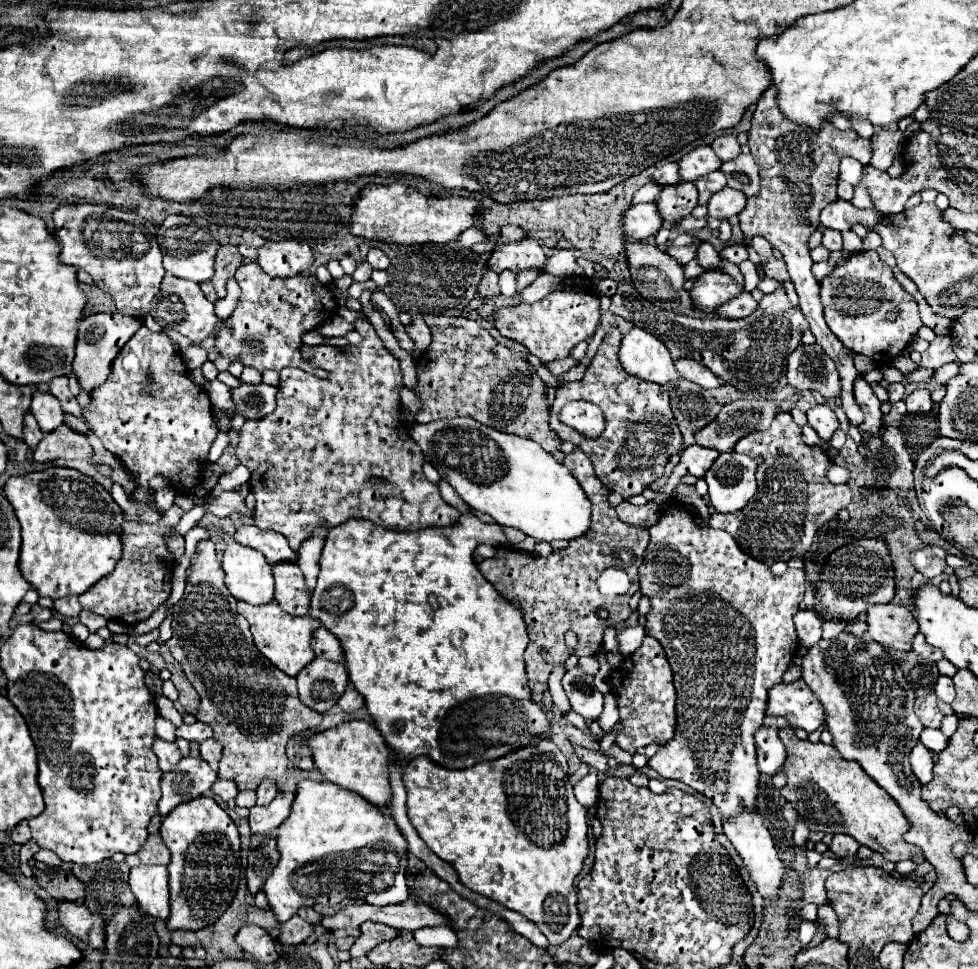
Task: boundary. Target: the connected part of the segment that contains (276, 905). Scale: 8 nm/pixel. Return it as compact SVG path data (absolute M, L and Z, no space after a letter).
M312 780L298 782L292 812L284 820L284 824L280 824L280 828L276 830L276 842L280 860L272 870L272 874L266 878L262 890L278 924L290 920L300 906L336 904L338 900L344 898L362 898L368 904L388 906L388 904L402 904L408 898L406 838L402 836L388 808L370 804L352 790L344 790L342 786L330 782L312 782Z

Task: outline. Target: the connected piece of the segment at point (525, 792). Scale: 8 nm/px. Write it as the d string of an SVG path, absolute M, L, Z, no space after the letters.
M544 738L536 748L522 748L520 752L512 752L512 756L504 756L504 760L492 760L492 762L484 762L484 764L476 764L468 770L448 770L448 768L442 768L434 762L430 762L426 756L418 756L414 760L408 762L406 770L404 770L404 786L406 786L406 794L408 794L408 818L410 822L414 824L418 836L426 842L426 846L438 856L442 858L444 862L448 862L456 874L458 874L458 880L472 892L476 894L482 894L490 900L496 900L500 906L508 908L508 910L514 910L518 914L522 914L524 918L528 918L530 922L534 922L536 926L542 926L542 928L548 928L546 930L546 936L550 940L550 944L560 944L564 940L570 938L570 934L578 928L580 924L580 916L578 916L578 910L576 910L576 896L570 896L574 892L574 878L580 874L582 870L582 864L588 856L588 840L586 840L586 808L576 800L574 796L574 790L572 790L572 784L568 782L568 774L564 772L562 776L558 774L558 764L562 762L560 758L560 750L552 744L552 740Z

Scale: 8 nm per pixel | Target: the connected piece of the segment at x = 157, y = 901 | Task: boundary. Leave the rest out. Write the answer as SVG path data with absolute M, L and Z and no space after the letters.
M136 866L130 870L128 880L138 906L160 920L170 916L170 892L168 892L168 872L166 866Z

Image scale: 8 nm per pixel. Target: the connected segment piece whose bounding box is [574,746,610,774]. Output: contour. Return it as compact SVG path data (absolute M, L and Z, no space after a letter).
M574 748L576 750L576 754L578 754L578 758L580 760L584 760L588 766L592 766L592 768L596 768L598 772L602 772L602 774L606 774L608 772L608 762L606 762L606 756L602 756L602 754L598 754L598 752L594 752L594 750L584 750L584 748Z

